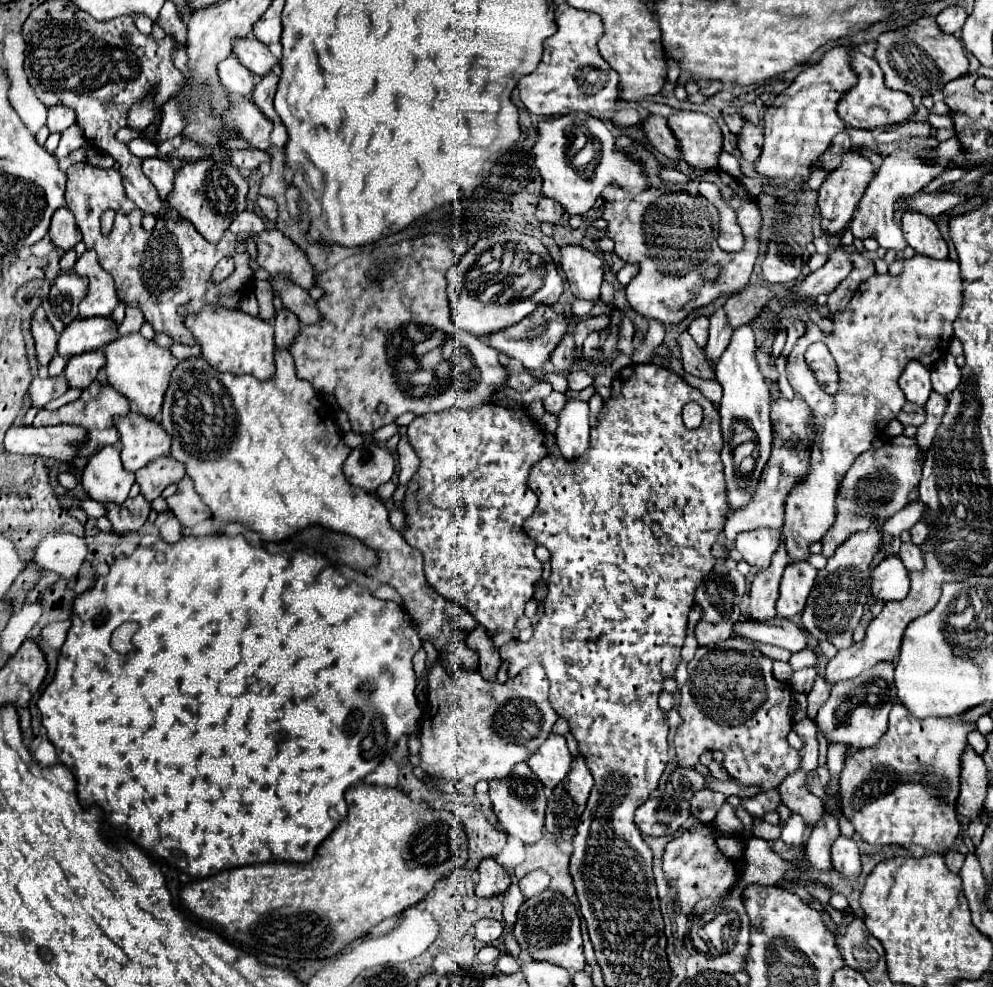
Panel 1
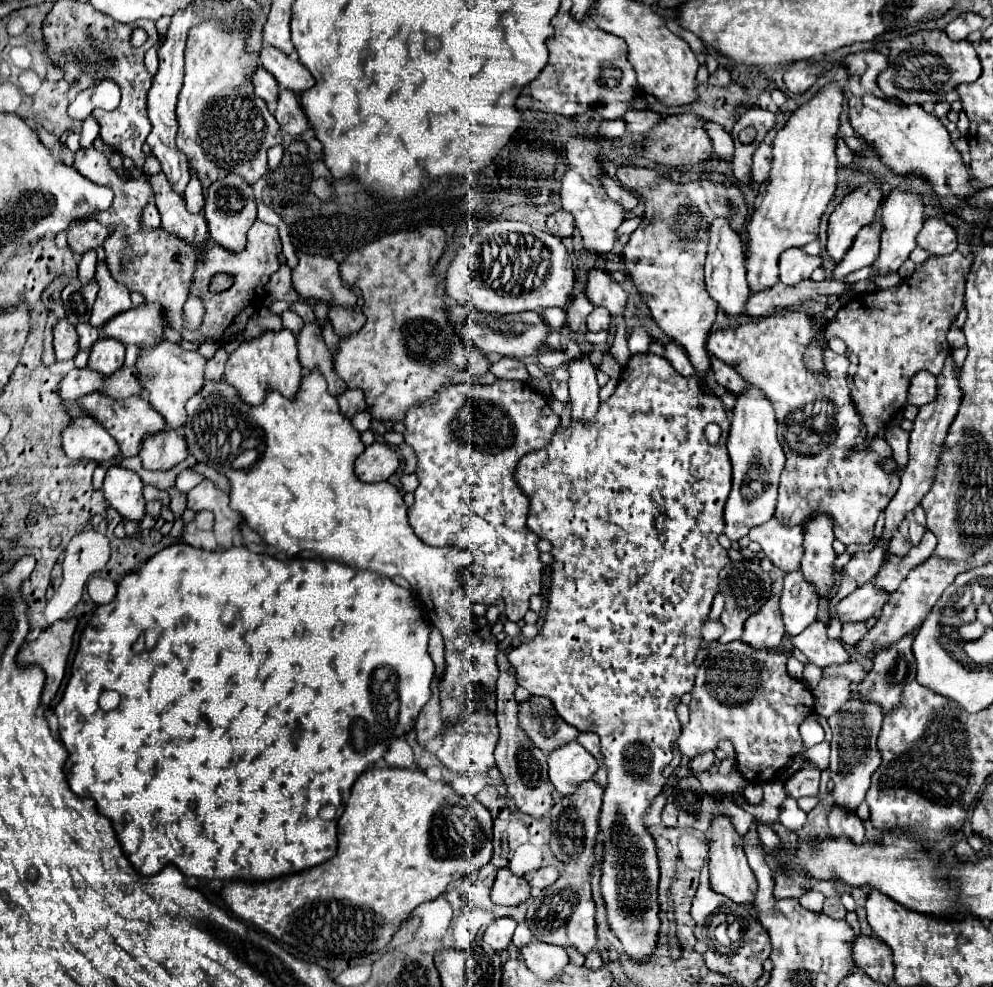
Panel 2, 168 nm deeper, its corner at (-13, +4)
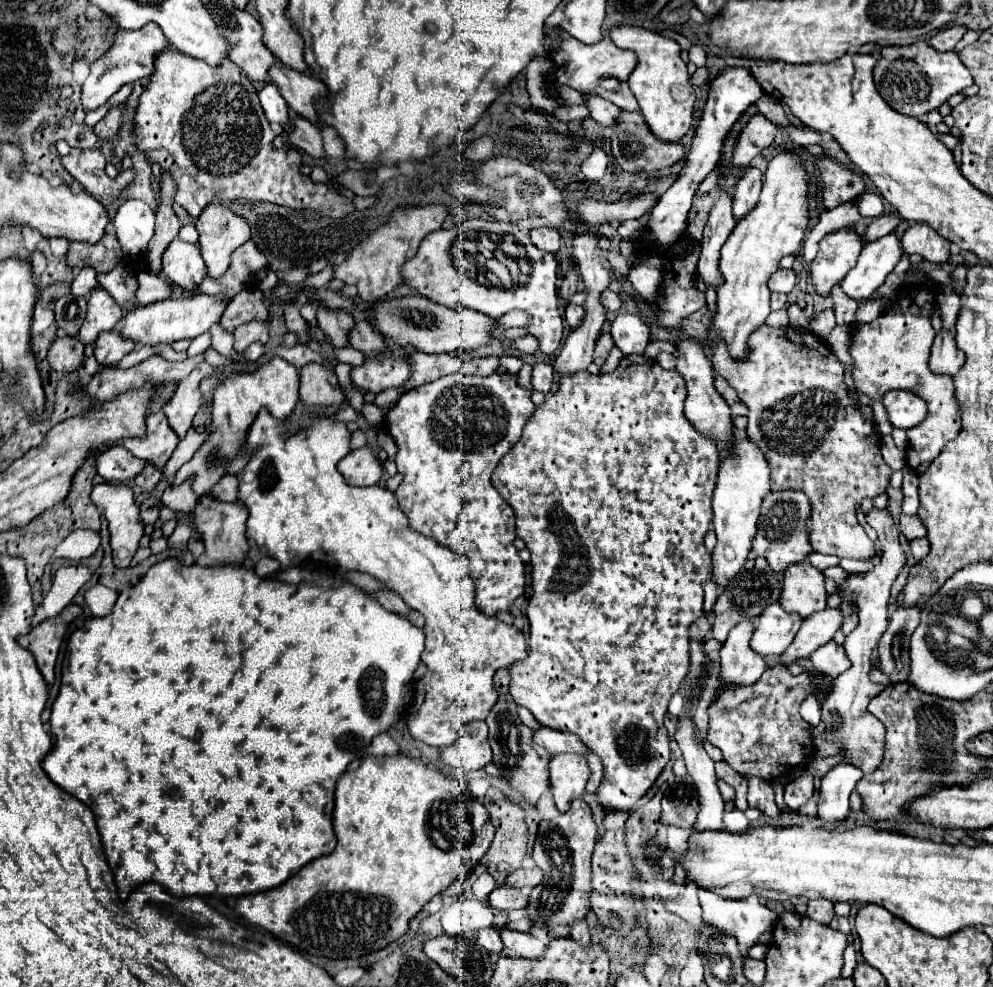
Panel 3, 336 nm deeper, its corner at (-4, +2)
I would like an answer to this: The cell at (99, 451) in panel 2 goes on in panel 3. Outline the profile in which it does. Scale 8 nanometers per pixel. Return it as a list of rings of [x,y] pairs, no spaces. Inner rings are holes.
[[[113,445],[101,451],[95,461],[97,461],[97,473],[107,481],[127,481],[135,477],[145,465],[145,461],[133,457],[121,445]]]

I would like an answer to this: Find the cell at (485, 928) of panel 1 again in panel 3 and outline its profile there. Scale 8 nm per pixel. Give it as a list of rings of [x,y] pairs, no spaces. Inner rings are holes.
[[[487,927],[479,933],[479,943],[489,951],[489,953],[501,953],[503,951],[503,941],[501,935],[495,927]]]

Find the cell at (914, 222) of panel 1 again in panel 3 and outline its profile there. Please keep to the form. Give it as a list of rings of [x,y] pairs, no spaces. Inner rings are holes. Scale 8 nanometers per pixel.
[[[919,223],[905,231],[901,237],[901,245],[907,255],[917,253],[925,261],[933,263],[945,263],[949,259],[949,241],[937,235],[929,225]]]

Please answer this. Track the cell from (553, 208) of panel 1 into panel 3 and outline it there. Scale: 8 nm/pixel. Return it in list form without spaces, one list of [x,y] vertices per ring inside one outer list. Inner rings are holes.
[[[531,229],[531,241],[549,253],[557,253],[559,251],[559,243],[561,243],[561,235],[555,229]]]

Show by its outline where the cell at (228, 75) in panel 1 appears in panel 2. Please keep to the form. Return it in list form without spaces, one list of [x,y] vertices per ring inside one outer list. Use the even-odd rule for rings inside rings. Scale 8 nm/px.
[[[256,69],[256,73],[252,75],[252,81],[254,81],[254,93],[258,97],[262,97],[264,101],[278,99],[278,93],[280,93],[278,81],[266,69]]]

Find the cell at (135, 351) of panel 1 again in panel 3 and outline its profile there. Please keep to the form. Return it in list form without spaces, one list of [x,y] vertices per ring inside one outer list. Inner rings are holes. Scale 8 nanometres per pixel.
[[[209,363],[197,365],[197,369],[193,369],[193,373],[189,377],[185,377],[183,381],[177,383],[173,397],[163,405],[163,413],[169,419],[169,425],[177,433],[179,439],[185,437],[195,413],[199,411],[199,407],[203,403],[203,395],[199,391],[199,381],[205,375],[211,375],[211,371],[213,371],[213,367]]]

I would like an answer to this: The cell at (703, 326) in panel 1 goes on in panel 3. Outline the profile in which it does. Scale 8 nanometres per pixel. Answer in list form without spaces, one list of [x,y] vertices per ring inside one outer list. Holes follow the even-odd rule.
[[[763,323],[749,335],[745,359],[729,357],[725,341],[715,335],[709,339],[709,351],[715,373],[725,377],[725,381],[729,381],[729,385],[737,391],[739,399],[749,407],[747,433],[763,449],[771,465],[771,491],[801,489],[809,497],[811,515],[807,527],[813,551],[853,559],[873,557],[875,549],[857,521],[857,507],[863,503],[863,499],[875,499],[887,491],[893,469],[889,469],[889,465],[883,461],[873,421],[865,419],[859,405],[847,397],[843,365],[833,355],[829,345],[811,331],[797,331],[793,327],[775,329]]]

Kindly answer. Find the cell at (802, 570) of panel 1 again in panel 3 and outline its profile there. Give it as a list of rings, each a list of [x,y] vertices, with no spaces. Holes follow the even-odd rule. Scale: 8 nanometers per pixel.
[[[781,601],[771,603],[759,617],[755,617],[751,647],[763,657],[781,655],[797,635],[801,621],[803,619],[797,617],[797,613],[785,613],[785,609],[781,609]]]

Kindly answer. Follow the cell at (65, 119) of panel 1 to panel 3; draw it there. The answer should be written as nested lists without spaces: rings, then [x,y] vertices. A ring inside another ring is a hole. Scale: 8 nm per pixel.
[[[149,23],[137,31],[119,31],[113,47],[99,61],[95,61],[91,65],[91,73],[83,83],[81,103],[83,103],[85,113],[95,111],[97,107],[103,107],[109,101],[109,97],[119,91],[121,85],[135,83],[143,77],[151,77],[151,73],[155,71],[153,61],[155,61],[157,53],[161,53],[167,47],[169,47],[169,41],[161,33],[161,27],[157,27],[157,23]]]

